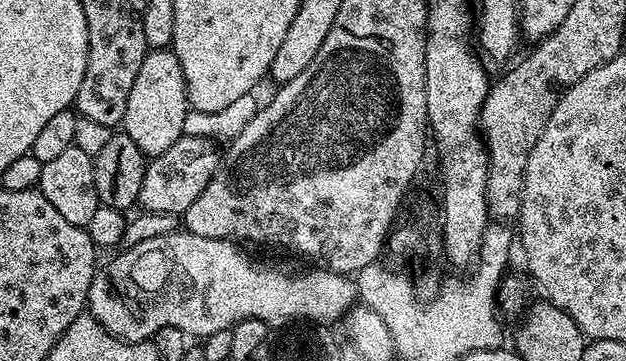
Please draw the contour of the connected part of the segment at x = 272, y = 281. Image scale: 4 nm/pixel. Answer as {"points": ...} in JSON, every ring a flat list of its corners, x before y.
{"points":[[186,229,178,230,168,235,151,235,96,270,87,294,89,315,91,311,90,318,100,323,110,335,127,343,145,343,157,333,157,329,176,327,189,337,206,337,229,331,243,319,263,319,269,325,280,321,342,320,356,306,357,287,346,275,326,269,299,271,294,275,267,263,255,264,243,252,246,250,230,239,214,239]]}

